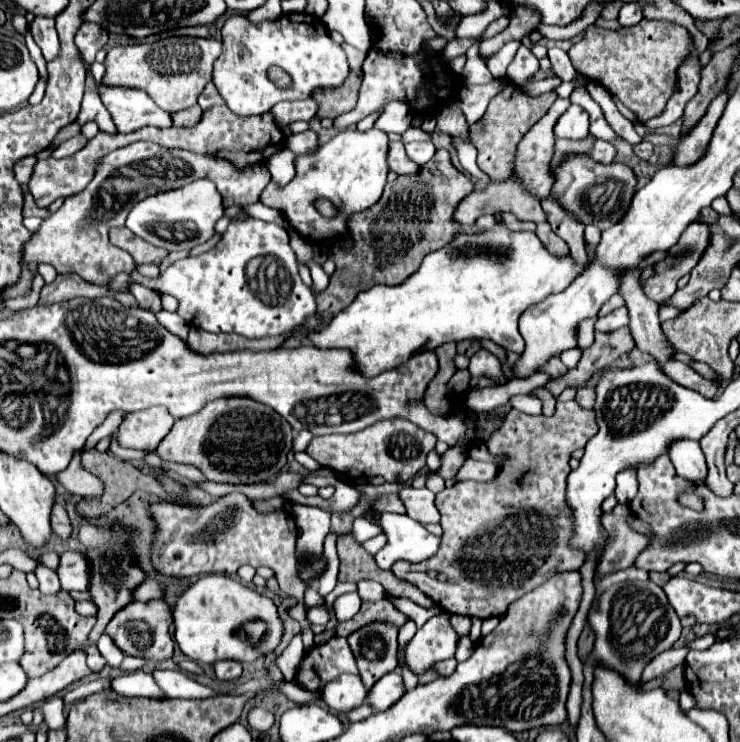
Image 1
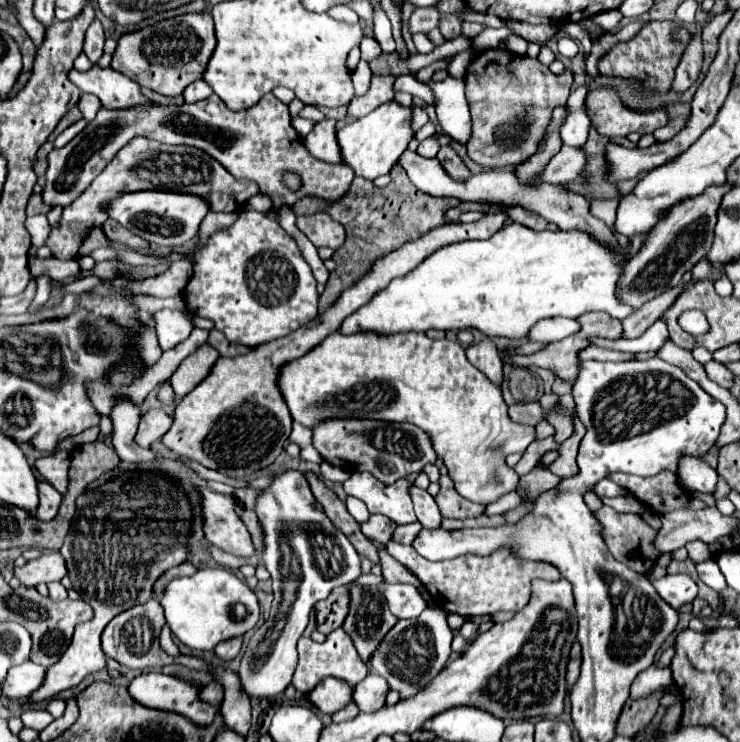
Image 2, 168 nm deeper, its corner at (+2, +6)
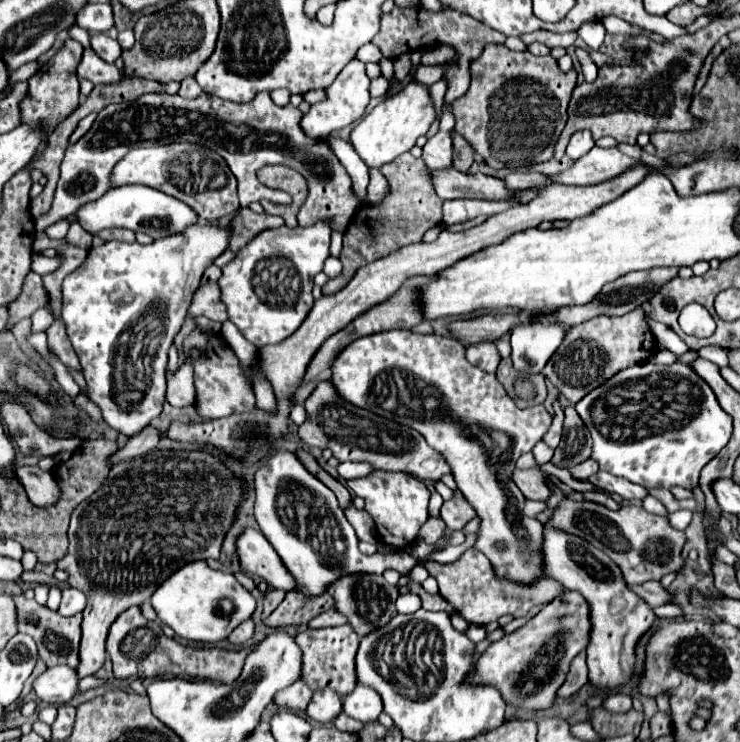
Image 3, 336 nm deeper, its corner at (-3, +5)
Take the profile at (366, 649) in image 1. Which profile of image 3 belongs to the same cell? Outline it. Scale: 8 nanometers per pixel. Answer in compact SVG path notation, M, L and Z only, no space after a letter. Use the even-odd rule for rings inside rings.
M352 574L344 576L338 582L334 582L328 592L336 600L336 610L342 612L348 618L348 624L356 630L360 638L370 634L370 630L378 630L378 626L390 622L392 614L396 612L396 598L398 598L398 588L388 584L384 578L376 574Z

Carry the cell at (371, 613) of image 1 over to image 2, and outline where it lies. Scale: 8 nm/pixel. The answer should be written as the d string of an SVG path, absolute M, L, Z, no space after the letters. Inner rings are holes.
M345 587L333 589L333 593L315 605L315 619L317 619L317 631L329 635L333 629L343 625L345 613L349 611L349 593L345 593Z

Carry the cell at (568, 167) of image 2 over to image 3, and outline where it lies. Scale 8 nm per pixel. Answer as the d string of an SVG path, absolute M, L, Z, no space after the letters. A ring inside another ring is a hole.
M514 170L504 180L506 180L508 188L514 188L514 190L516 188L532 188L532 186L538 186L538 188L552 186L550 178L546 174L540 174L540 172L518 172L518 170Z

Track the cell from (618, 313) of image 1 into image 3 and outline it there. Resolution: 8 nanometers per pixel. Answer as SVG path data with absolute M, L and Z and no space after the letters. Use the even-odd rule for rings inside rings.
M632 310L626 316L612 318L612 316L598 316L586 320L578 326L572 326L566 334L566 340L560 344L556 354L544 366L542 374L572 402L576 404L582 396L590 390L612 378L618 370L642 364L654 354L654 336L648 330L642 310ZM578 342L586 344L588 348L578 348Z

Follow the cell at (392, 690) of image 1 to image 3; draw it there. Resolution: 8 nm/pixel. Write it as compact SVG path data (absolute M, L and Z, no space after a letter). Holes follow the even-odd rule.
M360 684L342 700L342 712L360 722L376 720L382 712L382 698L378 698L378 692L370 690L370 686Z

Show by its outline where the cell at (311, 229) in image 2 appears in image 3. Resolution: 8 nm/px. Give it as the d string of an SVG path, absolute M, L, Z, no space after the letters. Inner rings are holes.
M260 92L246 104L236 104L210 94L200 94L194 100L182 100L170 94L144 94L132 102L110 104L98 112L94 126L76 144L66 148L52 208L36 220L36 230L42 232L50 224L74 214L78 206L94 202L94 198L100 198L110 190L110 172L114 164L128 154L128 150L172 142L194 142L214 150L226 160L238 180L240 206L260 200L290 204L292 200L286 192L264 186L256 176L256 172L268 164L284 164L298 170L308 182L308 200L300 208L298 224L314 226L314 222L326 220L332 230L344 232L350 218L356 214L360 200L352 192L348 172L338 158L334 158L328 144L324 140L308 138L298 126L300 118L302 112L292 104L276 106L270 92Z

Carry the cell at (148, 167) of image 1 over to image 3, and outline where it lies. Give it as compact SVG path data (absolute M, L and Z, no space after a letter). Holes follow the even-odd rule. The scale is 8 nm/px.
M168 144L168 146L132 150L126 154L126 158L122 158L114 166L114 174L110 176L110 182L112 186L142 184L166 192L186 202L206 222L220 220L228 214L238 212L240 208L234 174L216 152L198 144Z

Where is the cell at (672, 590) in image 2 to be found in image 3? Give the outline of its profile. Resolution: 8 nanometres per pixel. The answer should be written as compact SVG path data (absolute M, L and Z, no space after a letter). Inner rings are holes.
M644 582L640 586L632 586L632 590L644 598L652 608L658 608L658 606L664 606L664 604L670 604L670 600L674 598L674 594L664 588L660 582Z

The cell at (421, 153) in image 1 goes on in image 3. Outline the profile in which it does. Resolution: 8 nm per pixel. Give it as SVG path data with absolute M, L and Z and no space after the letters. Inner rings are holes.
M448 106L442 108L442 118L440 118L440 130L438 134L434 134L422 152L422 160L426 162L426 166L430 170L440 170L440 168L448 168L452 164L452 138L450 134L454 132L454 116L450 112Z

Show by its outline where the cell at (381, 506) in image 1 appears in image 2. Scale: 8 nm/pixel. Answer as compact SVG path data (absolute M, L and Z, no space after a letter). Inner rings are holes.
M355 471L343 483L345 493L365 501L369 513L381 513L397 525L417 521L409 487L411 483L407 479L397 479L395 483L385 485L377 481L369 471Z

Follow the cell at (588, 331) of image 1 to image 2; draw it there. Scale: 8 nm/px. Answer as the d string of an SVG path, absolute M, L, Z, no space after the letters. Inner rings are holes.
M551 317L545 321L539 321L537 325L533 325L533 329L527 333L529 341L537 341L537 343L553 343L553 341L561 341L569 335L575 333L577 329L577 321L575 319L565 319L565 317Z

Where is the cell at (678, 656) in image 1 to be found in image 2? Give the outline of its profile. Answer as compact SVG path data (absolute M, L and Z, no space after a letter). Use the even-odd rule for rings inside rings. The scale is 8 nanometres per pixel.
M651 665L649 669L645 669L643 673L637 675L637 679L633 681L631 685L631 697L629 699L643 699L643 697L649 697L653 693L657 693L661 687L673 683L673 677L671 677L671 669L665 667L665 669L659 669L657 665Z

